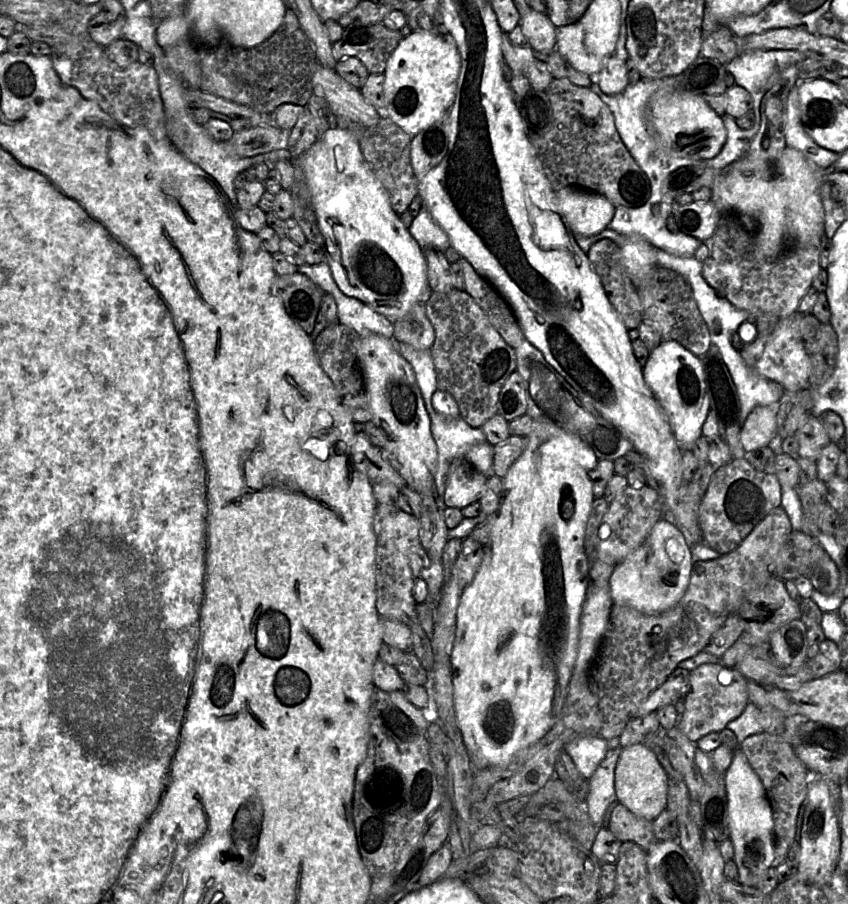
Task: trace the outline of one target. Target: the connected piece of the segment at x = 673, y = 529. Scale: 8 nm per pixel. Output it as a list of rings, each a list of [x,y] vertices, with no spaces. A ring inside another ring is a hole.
[[[661,518],[645,541],[614,567],[608,583],[613,603],[633,607],[648,615],[669,610],[684,596],[693,562],[691,549],[683,534],[676,526]]]

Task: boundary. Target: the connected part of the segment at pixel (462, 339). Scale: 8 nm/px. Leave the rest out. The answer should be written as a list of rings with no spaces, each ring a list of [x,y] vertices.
[[[434,291],[425,304],[425,311],[435,331],[430,350],[437,387],[452,395],[460,416],[470,426],[481,428],[498,412],[501,388],[516,370],[515,350],[504,341],[480,306],[465,291]]]

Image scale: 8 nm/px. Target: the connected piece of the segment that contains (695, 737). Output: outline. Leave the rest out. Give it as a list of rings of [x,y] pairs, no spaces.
[[[721,663],[703,664],[690,671],[690,691],[683,698],[685,710],[676,726],[696,743],[701,737],[720,732],[737,718],[748,703],[747,679],[737,670]]]

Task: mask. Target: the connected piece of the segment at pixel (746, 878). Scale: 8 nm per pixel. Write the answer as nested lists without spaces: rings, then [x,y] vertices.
[[[736,749],[730,767],[725,772],[728,798],[729,832],[734,847],[734,861],[738,868],[738,882],[756,887],[774,858],[772,809],[764,786],[750,766],[745,754]]]

